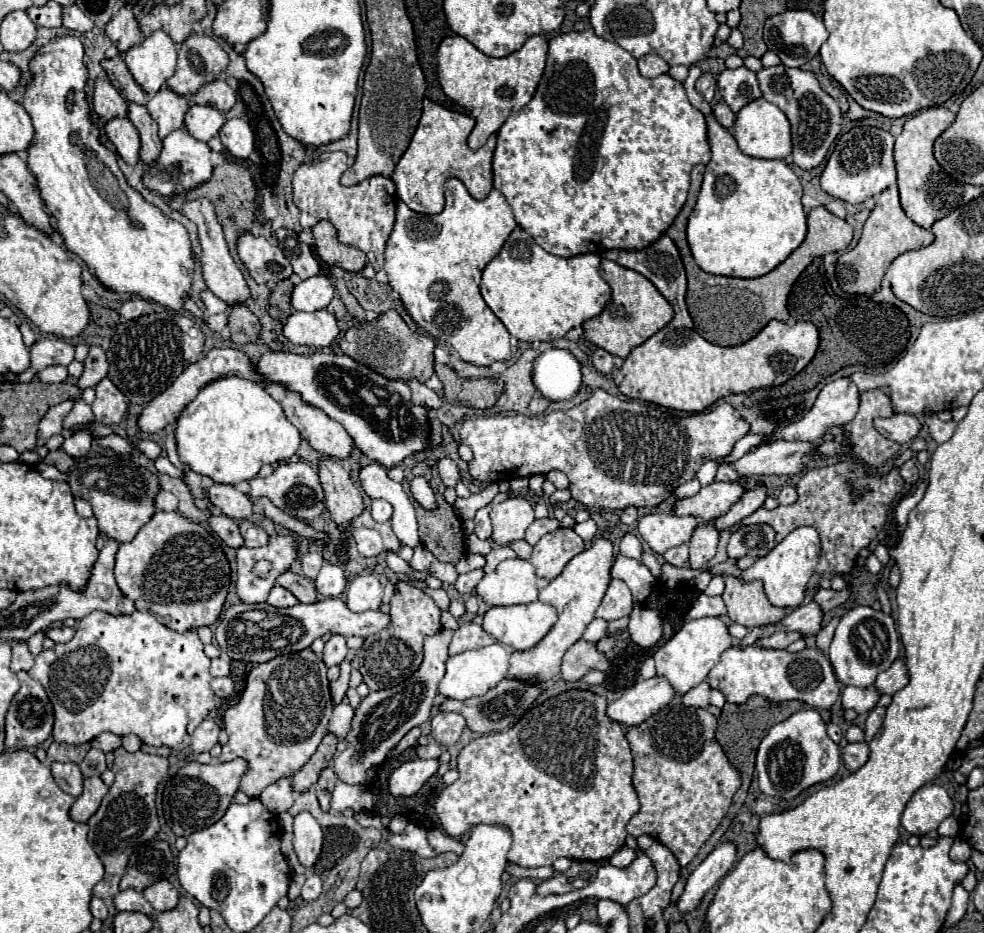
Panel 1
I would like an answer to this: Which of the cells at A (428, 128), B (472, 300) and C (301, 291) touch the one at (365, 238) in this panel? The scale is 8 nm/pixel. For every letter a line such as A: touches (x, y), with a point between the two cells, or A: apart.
A: touches (395, 188)
B: touches (389, 234)
C: apart

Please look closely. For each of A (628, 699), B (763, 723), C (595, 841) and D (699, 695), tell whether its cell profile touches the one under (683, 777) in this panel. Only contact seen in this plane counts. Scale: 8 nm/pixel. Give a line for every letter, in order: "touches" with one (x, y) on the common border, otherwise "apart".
A: touches (651, 716)
B: touches (717, 740)
C: touches (631, 781)
D: touches (692, 706)

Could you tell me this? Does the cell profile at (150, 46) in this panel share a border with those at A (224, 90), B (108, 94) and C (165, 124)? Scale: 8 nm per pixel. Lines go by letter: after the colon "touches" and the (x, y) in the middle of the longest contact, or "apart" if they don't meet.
A: apart
B: apart
C: touches (157, 90)

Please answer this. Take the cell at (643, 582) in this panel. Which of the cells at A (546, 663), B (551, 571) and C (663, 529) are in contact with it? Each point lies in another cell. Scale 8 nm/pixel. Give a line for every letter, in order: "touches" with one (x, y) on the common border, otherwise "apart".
A: touches (612, 565)
B: apart
C: apart

